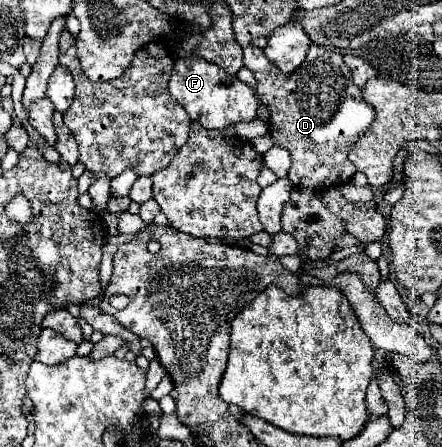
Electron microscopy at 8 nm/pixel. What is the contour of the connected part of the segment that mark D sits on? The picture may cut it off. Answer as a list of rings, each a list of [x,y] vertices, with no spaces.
[[[247,45],[243,49],[243,63],[253,71],[259,83],[257,97],[271,109],[271,137],[291,155],[293,165],[287,175],[289,181],[295,187],[311,189],[329,189],[347,183],[357,171],[357,167],[347,159],[347,153],[375,121],[375,111],[363,99],[361,89],[353,83],[343,55],[335,49],[311,45],[301,67],[291,75],[283,75],[273,63],[269,63],[263,49]]]

